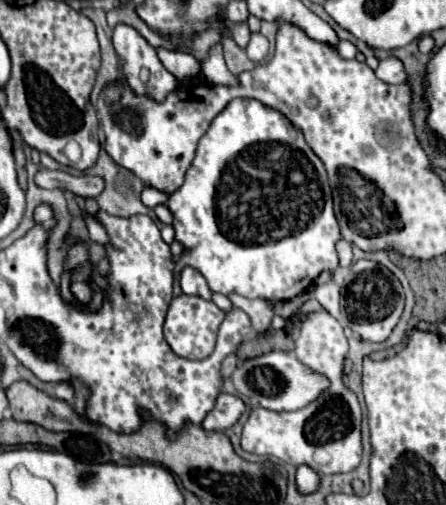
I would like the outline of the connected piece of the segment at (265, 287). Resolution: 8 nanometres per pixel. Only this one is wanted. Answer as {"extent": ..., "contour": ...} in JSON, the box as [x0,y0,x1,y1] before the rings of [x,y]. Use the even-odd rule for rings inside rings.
{"extent":[166,99,342,301],"contour":[[[232,99],[232,103],[228,103],[228,107],[220,115],[216,115],[216,119],[212,119],[210,129],[198,141],[196,157],[186,173],[184,185],[170,195],[170,199],[166,201],[166,207],[174,213],[172,227],[176,231],[176,241],[182,245],[182,257],[176,263],[176,275],[184,267],[192,267],[206,277],[208,287],[214,293],[222,293],[222,295],[238,293],[246,299],[290,301],[294,295],[300,295],[302,291],[306,291],[322,271],[326,271],[326,269],[334,271],[338,267],[336,243],[342,239],[342,235],[340,235],[340,225],[338,225],[338,219],[336,219],[334,207],[332,207],[332,189],[330,189],[330,183],[326,177],[326,169],[324,169],[322,161],[314,155],[314,151],[306,145],[302,133],[282,113],[262,105],[256,99]]]}

